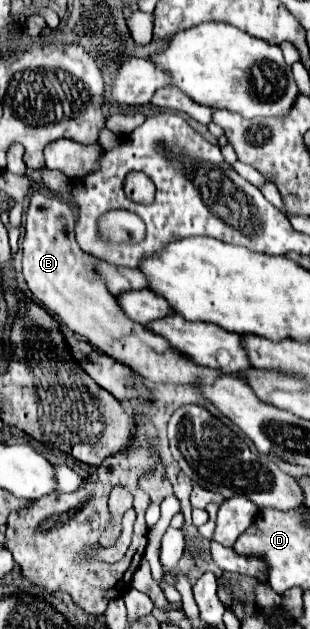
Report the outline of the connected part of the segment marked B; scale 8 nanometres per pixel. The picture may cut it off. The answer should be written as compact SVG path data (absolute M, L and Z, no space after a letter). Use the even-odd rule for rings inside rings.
M40 192L32 194L32 218L26 226L24 236L24 256L22 270L26 284L34 298L56 318L66 324L72 332L84 336L94 348L116 358L126 364L130 370L140 374L146 380L160 384L182 384L182 386L198 386L198 384L214 384L220 376L244 378L240 372L220 372L212 368L200 368L192 364L192 360L184 360L180 352L172 352L168 342L162 336L156 336L144 324L136 324L128 320L124 312L120 312L120 304L116 304L116 296L112 296L96 276L96 256L82 252L74 238L74 212L68 202L60 198L48 198Z

